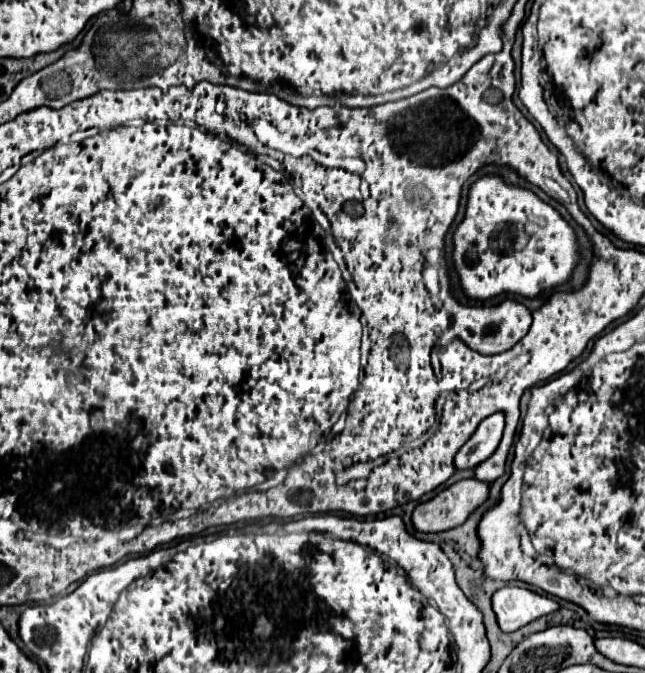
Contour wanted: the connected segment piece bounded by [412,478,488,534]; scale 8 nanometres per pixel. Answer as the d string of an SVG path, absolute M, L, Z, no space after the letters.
M476 478L460 480L460 482L452 484L450 488L442 490L440 494L436 494L432 500L418 504L412 512L412 524L418 532L426 532L426 534L444 532L444 530L450 530L450 528L456 528L456 526L464 524L468 514L486 500L488 500L488 484L478 482Z

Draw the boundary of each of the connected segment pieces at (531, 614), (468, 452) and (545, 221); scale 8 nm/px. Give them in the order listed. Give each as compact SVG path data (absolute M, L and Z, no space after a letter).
M506 586L492 596L492 610L502 632L514 632L528 622L558 610L558 602L528 588Z
M502 412L484 418L476 432L470 436L470 440L464 444L464 448L460 448L458 454L454 456L456 470L476 468L480 462L490 458L502 440L502 430L504 430Z
M484 176L470 188L466 216L454 234L452 260L455 271L460 274L460 284L464 286L464 292L470 298L488 300L502 292L534 298L546 288L564 284L572 276L572 270L580 260L580 254L574 230L556 214L552 206L544 204L530 190L504 184L500 176Z

